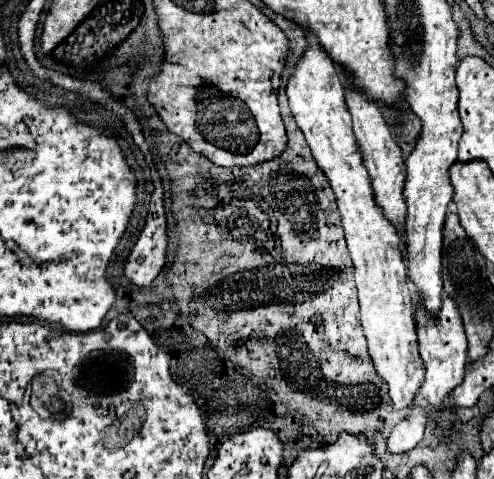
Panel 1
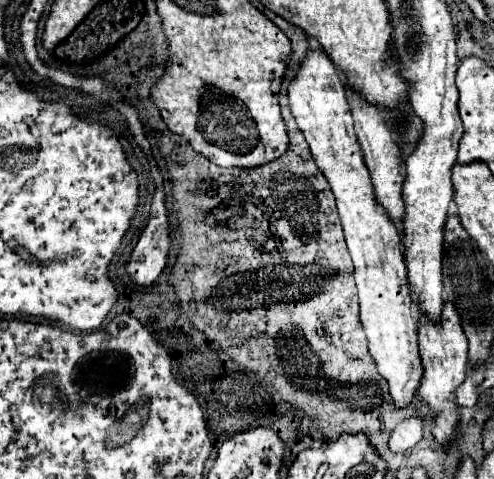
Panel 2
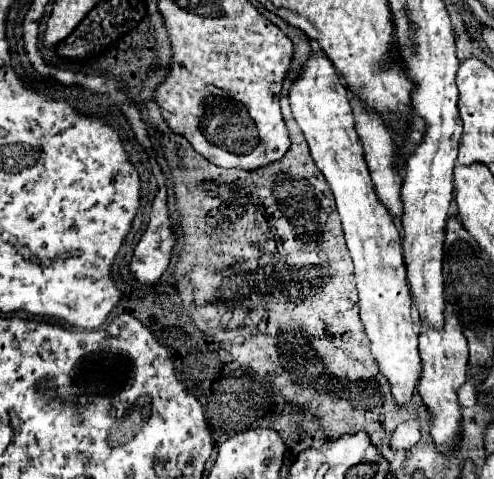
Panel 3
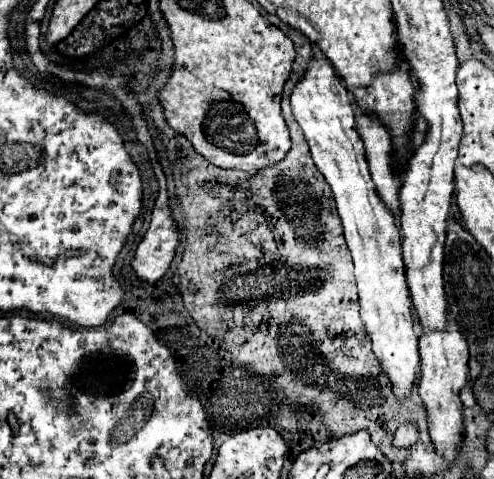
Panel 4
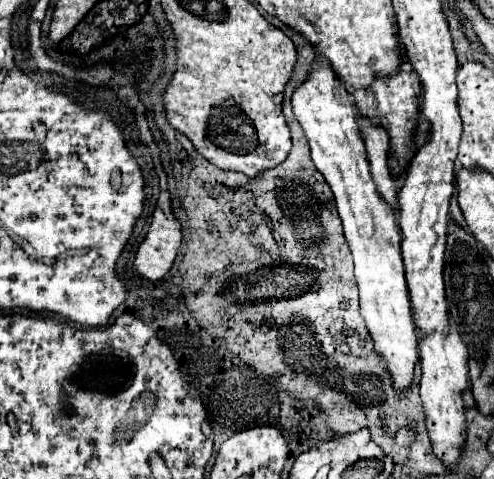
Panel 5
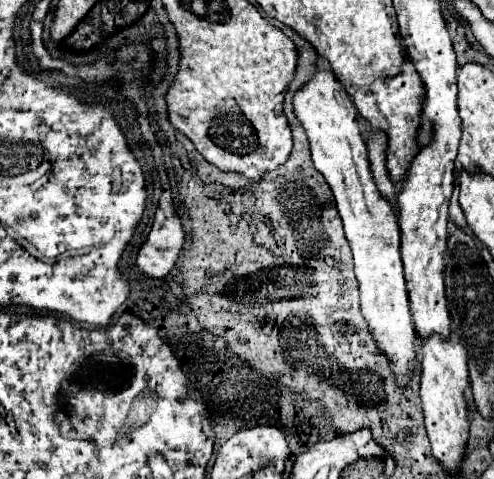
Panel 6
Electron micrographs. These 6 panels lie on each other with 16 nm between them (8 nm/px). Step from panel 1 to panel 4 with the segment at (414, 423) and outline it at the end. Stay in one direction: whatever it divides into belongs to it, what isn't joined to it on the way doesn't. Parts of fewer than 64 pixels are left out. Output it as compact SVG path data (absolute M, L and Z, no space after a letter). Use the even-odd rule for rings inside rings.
M412 422L402 424L394 434L394 446L400 446L400 448L408 448L416 440L418 440L418 426L412 424Z

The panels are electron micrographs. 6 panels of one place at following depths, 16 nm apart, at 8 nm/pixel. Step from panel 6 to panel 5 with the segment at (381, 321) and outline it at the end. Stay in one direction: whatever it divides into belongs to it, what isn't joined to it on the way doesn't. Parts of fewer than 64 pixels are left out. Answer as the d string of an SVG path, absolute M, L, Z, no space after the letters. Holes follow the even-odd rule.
M318 58L312 68L310 78L294 92L292 108L310 142L314 166L322 172L334 192L336 208L344 224L344 236L354 256L362 318L366 320L376 352L386 360L398 392L404 392L410 388L418 366L418 328L410 312L396 214L388 208L388 204L384 204L384 200L380 200L380 194L376 192L362 132L356 122L356 106L350 100L350 94L322 58Z

